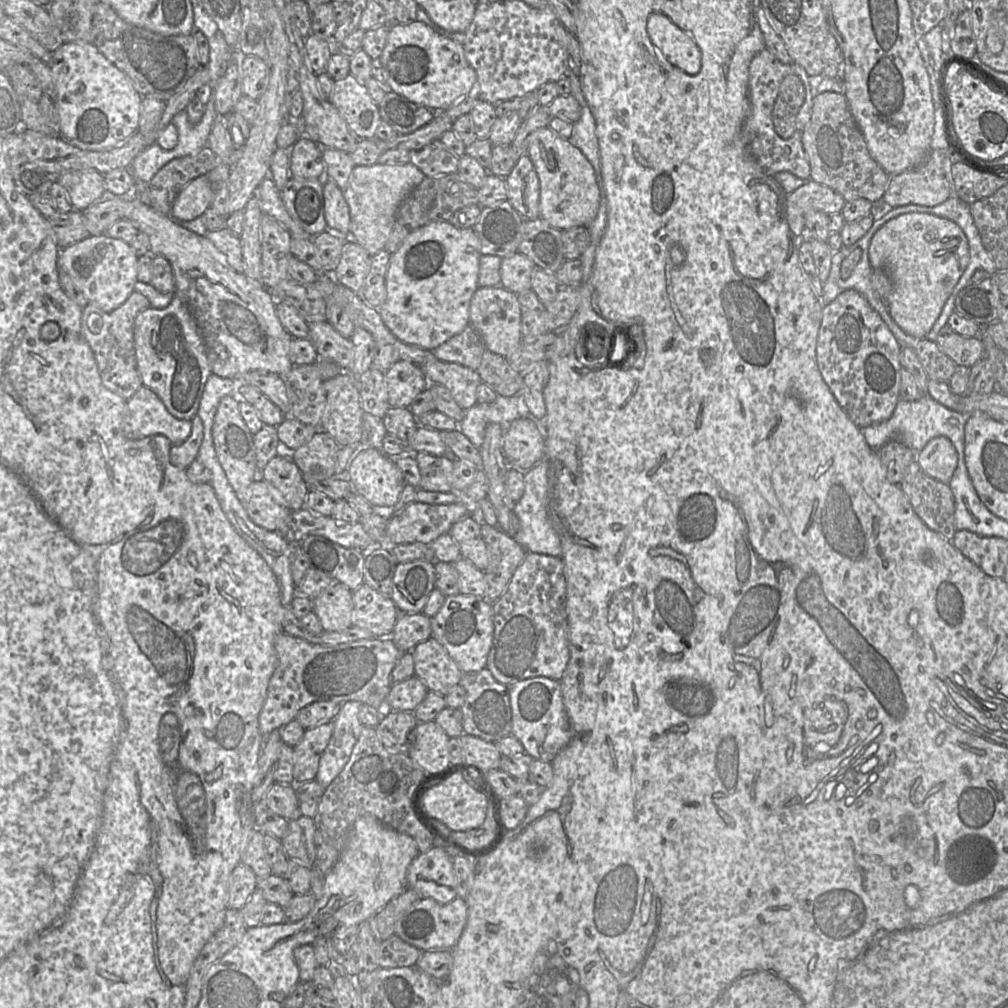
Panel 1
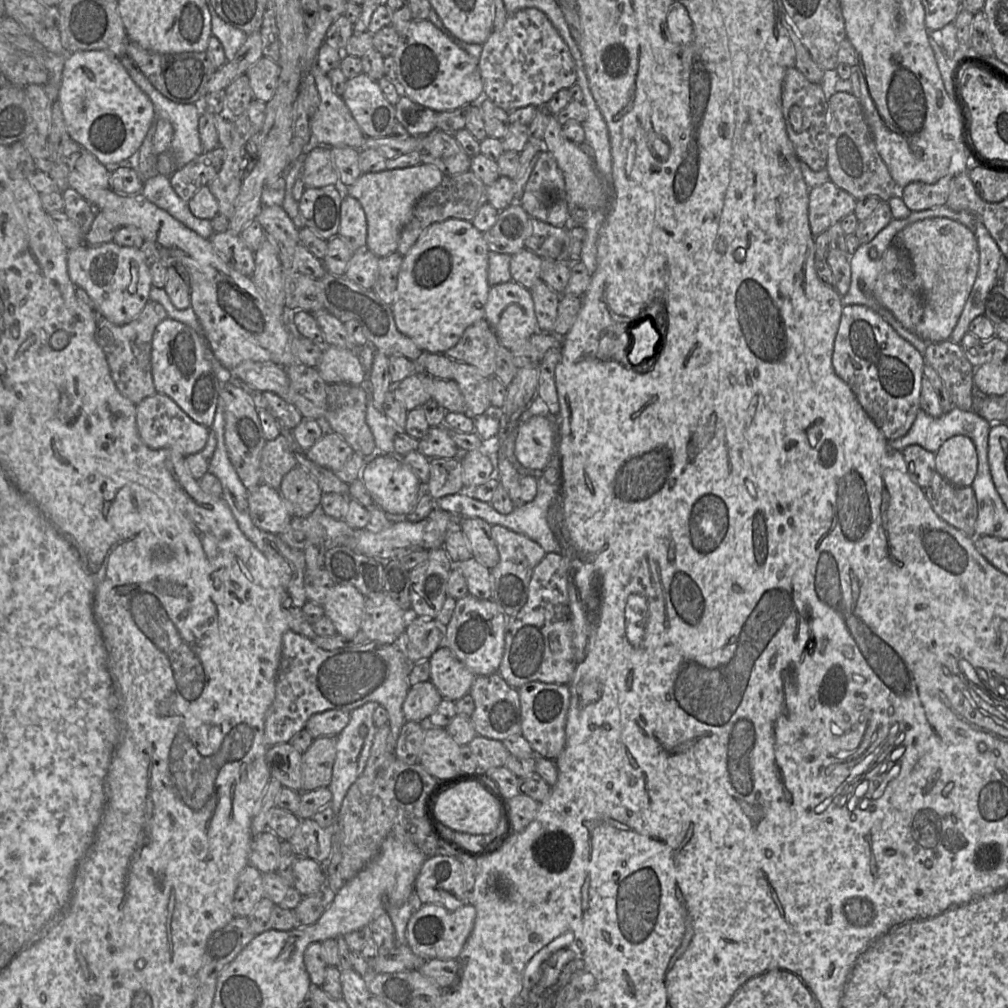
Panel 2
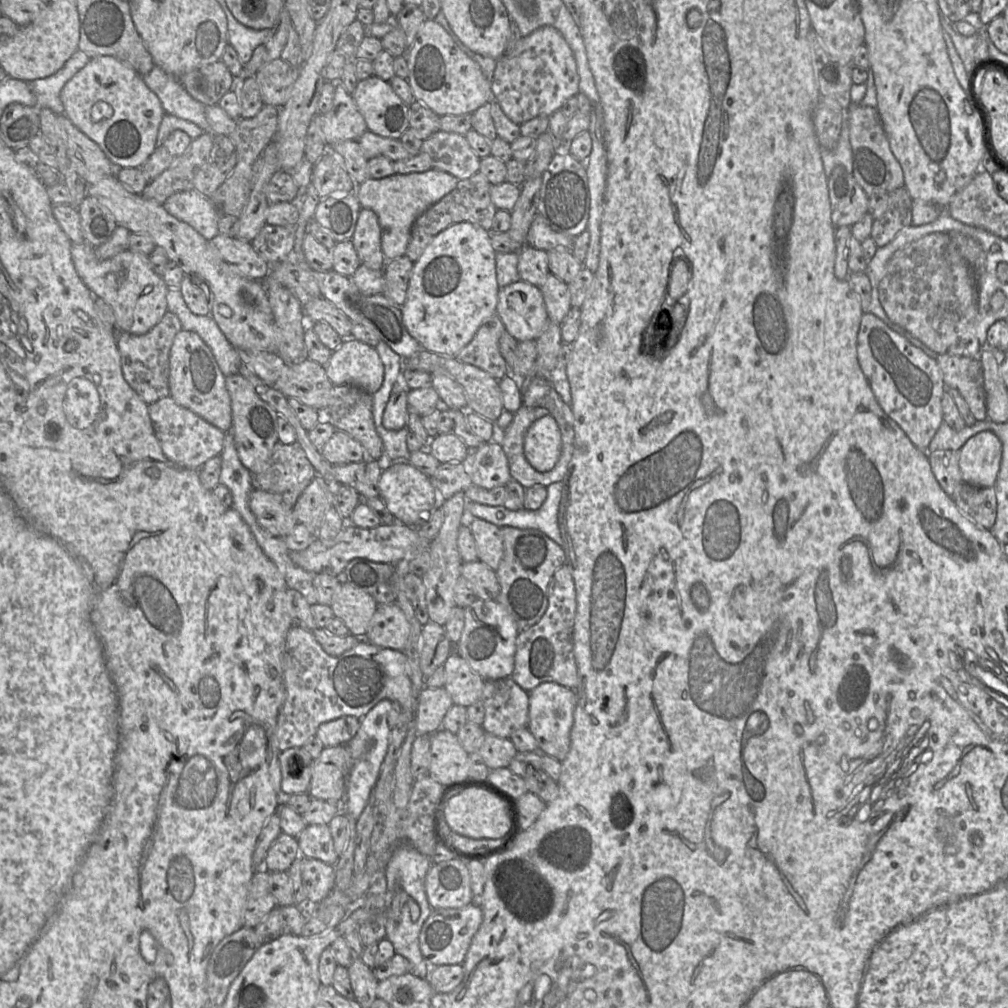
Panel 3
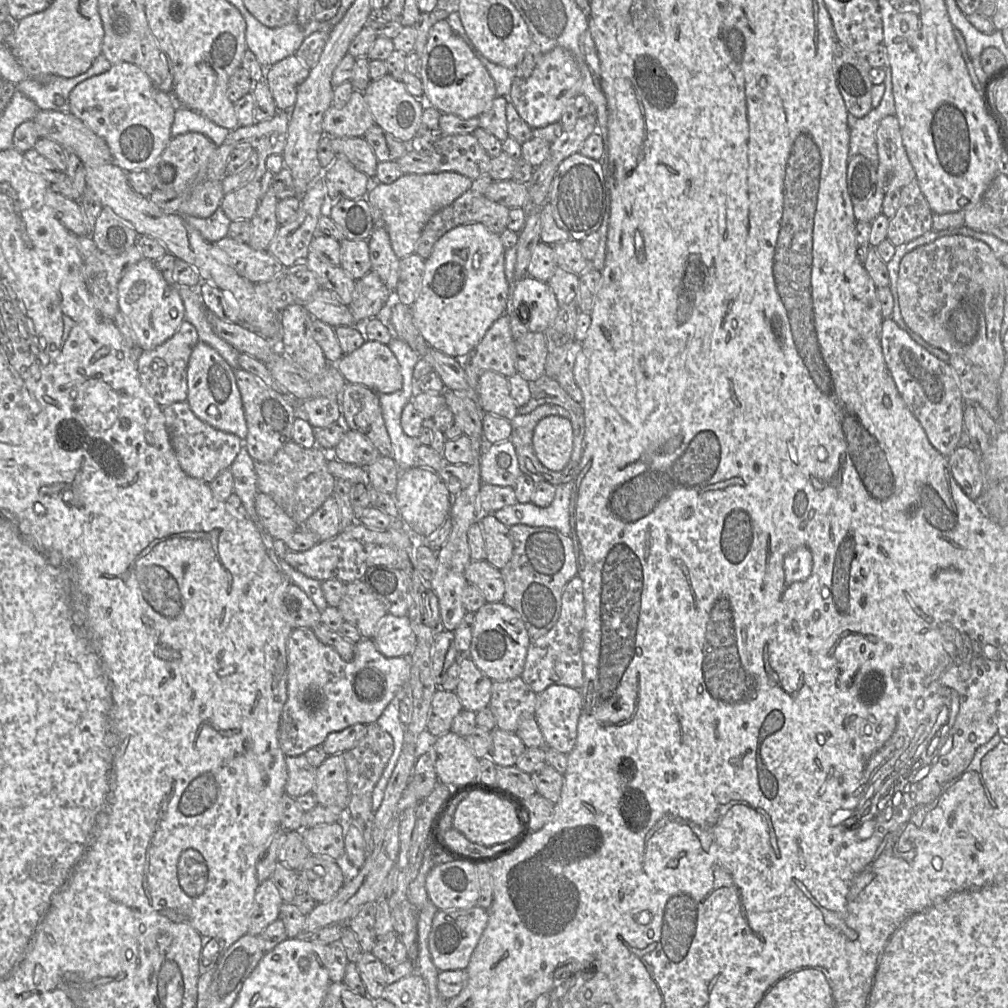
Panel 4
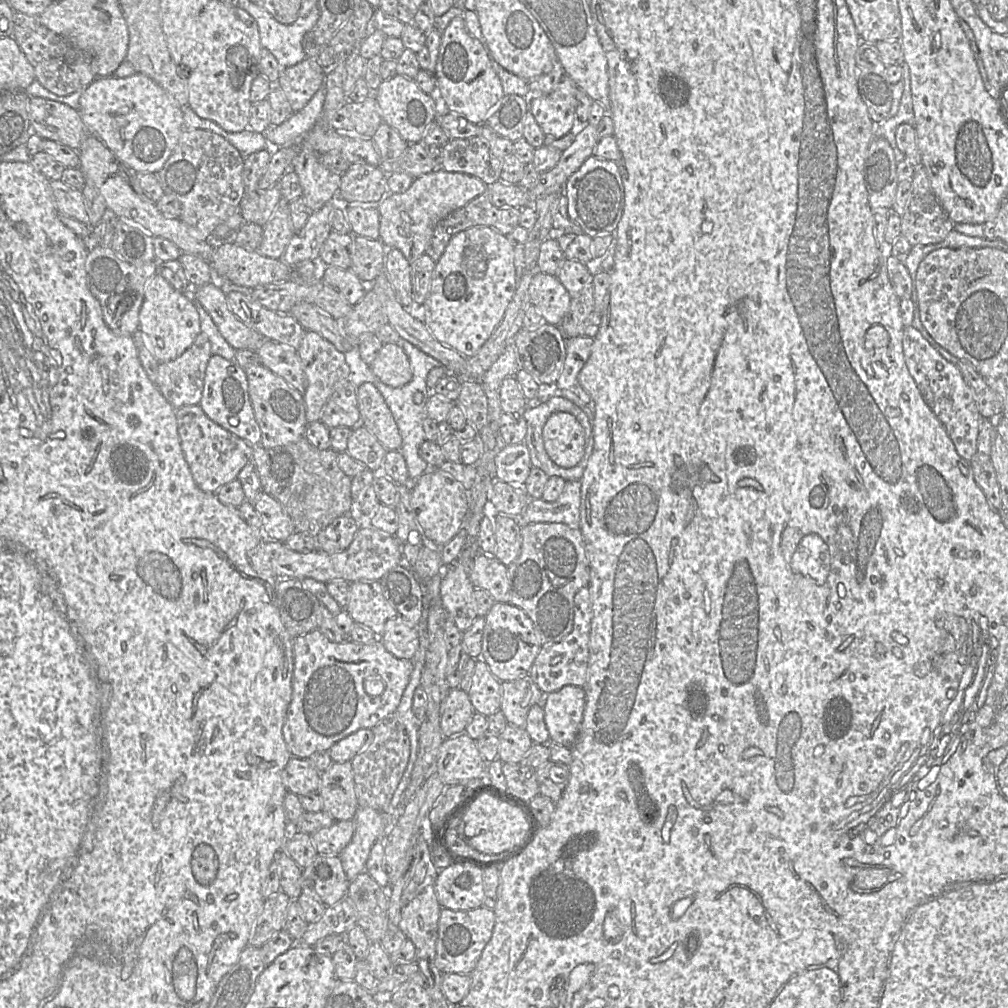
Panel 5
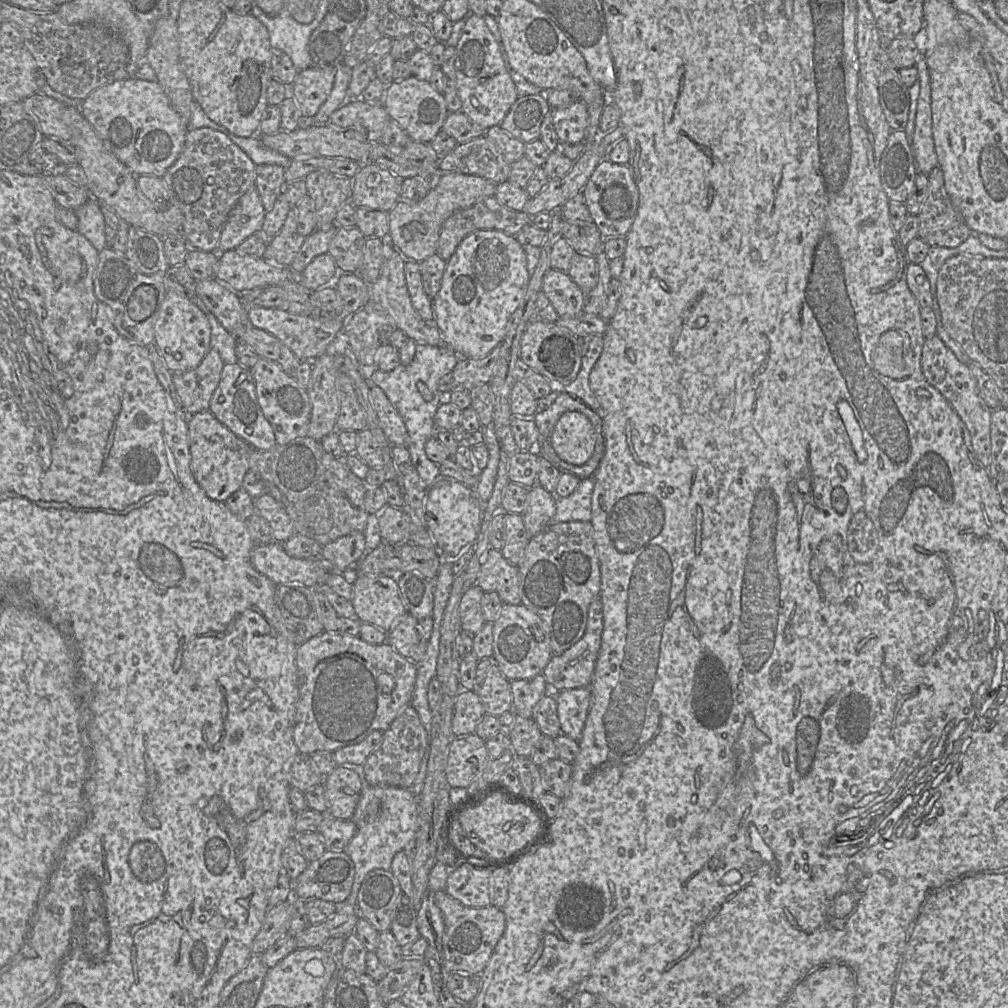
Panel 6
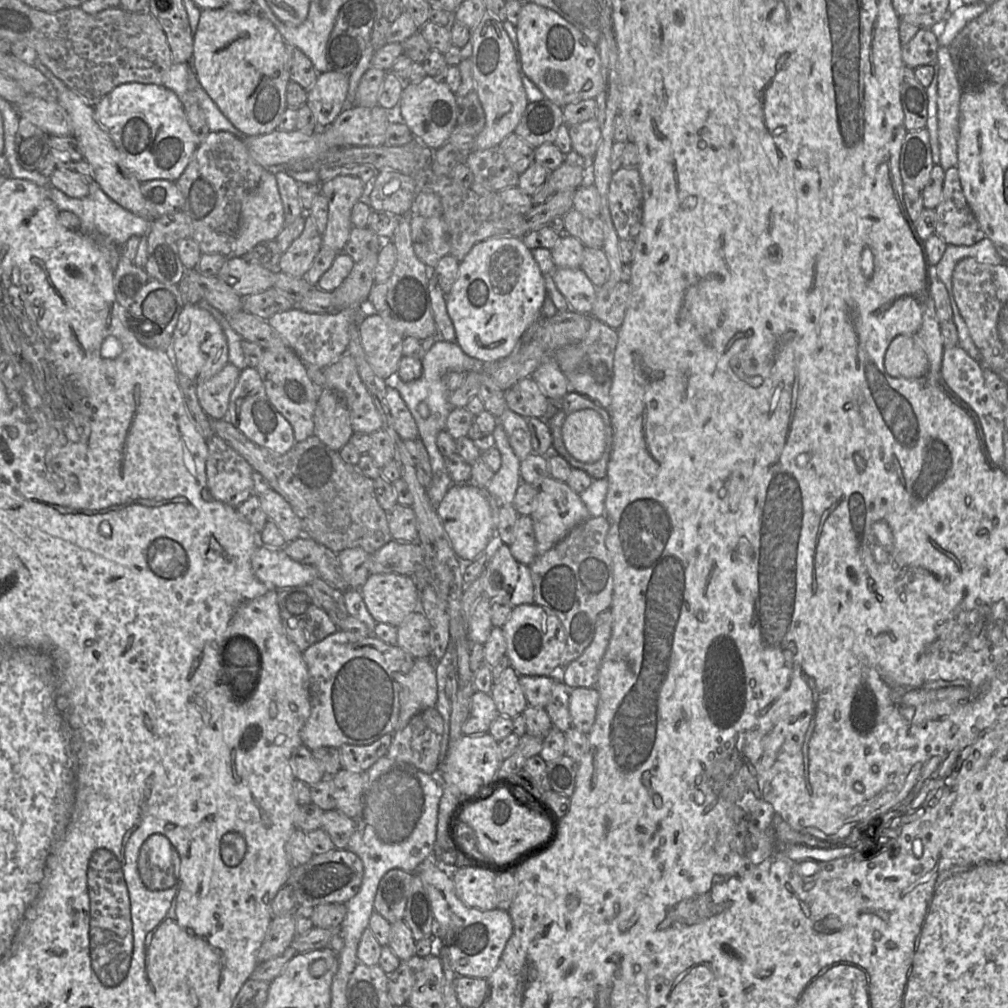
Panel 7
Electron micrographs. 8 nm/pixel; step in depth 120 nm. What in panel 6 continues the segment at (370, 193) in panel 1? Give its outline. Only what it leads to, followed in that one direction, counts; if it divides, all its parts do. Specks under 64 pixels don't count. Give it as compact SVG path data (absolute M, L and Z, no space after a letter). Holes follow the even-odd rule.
M461 172L444 173L436 187L418 202L399 200L388 212L389 233L387 241L406 260L422 262L436 254L440 231L445 220L454 212L469 208L476 203L494 196L497 184L476 176Z

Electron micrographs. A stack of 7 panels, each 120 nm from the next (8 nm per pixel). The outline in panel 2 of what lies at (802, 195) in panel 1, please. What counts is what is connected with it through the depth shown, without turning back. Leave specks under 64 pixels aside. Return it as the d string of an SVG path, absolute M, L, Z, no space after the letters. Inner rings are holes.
M831 181L810 189L808 203L812 235L818 236L843 217L852 214L857 200Z

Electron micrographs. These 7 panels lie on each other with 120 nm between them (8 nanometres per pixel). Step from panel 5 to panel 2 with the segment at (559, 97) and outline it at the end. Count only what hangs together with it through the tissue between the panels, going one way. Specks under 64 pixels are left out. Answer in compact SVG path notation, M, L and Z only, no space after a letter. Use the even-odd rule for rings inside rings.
M535 8L510 14L500 30L494 30L485 43L477 63L483 98L505 112L532 106L543 108L560 90L576 84L574 60L565 42L548 18Z

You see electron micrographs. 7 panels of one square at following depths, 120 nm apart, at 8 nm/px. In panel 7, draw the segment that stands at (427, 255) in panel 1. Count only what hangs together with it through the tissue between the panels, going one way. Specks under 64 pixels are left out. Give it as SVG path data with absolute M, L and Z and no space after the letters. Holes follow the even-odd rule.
M493 237L475 244L459 263L457 278L446 295L447 312L456 333L455 342L466 355L482 362L496 362L509 356L525 331L541 319L546 296L544 275L521 238Z

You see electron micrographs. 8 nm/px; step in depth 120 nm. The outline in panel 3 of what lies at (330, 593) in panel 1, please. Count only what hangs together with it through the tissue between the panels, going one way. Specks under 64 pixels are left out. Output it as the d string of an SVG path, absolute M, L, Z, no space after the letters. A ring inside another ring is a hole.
M345 583L340 585L330 605L334 616L345 623L351 635L365 639L377 606L370 594Z

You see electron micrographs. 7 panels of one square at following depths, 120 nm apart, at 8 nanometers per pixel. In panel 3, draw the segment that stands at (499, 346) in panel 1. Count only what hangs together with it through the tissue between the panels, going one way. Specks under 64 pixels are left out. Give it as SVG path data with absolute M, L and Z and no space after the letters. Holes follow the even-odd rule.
M521 279L500 288L496 315L518 342L535 341L550 323L540 287Z

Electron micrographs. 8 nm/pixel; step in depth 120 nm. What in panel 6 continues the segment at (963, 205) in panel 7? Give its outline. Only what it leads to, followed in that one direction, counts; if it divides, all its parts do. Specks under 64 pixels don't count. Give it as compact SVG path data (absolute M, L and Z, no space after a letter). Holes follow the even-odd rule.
M939 167L927 174L928 196L917 217L918 237L929 246L955 248L970 237L973 231L954 207L944 185Z

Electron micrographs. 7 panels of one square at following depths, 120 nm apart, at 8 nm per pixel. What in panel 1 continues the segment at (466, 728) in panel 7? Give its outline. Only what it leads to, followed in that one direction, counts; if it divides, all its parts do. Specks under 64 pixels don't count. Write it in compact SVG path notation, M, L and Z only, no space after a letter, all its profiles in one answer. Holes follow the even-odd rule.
M416 676L392 684L386 699L386 710L413 712L429 690Z

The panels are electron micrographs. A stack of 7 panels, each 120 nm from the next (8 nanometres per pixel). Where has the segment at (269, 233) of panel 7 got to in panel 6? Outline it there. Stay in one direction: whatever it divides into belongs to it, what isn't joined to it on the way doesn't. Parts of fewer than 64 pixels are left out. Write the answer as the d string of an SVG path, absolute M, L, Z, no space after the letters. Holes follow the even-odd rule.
M251 187L232 209L222 230L216 254L236 249L245 239L262 229L266 210L255 187Z

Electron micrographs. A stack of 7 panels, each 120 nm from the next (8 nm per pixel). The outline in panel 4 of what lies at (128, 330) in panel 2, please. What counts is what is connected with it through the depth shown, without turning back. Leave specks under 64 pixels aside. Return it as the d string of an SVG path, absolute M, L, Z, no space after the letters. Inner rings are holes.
M183 321L177 332L152 350L145 350L136 361L141 383L160 407L187 400L187 367L193 348L199 342L195 327Z

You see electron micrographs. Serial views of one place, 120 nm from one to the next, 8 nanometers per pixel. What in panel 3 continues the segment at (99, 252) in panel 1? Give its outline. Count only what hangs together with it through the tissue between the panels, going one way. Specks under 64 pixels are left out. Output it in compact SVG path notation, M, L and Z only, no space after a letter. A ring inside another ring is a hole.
M86 242L72 244L71 258L83 283L95 297L101 298L113 310L116 329L133 335L143 335L153 328L168 311L168 286L153 270L148 257L130 250L112 258L99 260L94 248Z

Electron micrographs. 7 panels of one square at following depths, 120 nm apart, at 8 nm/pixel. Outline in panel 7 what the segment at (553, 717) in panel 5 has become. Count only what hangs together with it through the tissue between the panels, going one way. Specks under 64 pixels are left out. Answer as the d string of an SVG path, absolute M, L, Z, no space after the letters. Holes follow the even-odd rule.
M573 688L569 694L571 726L588 734L594 724L599 694L593 688Z

